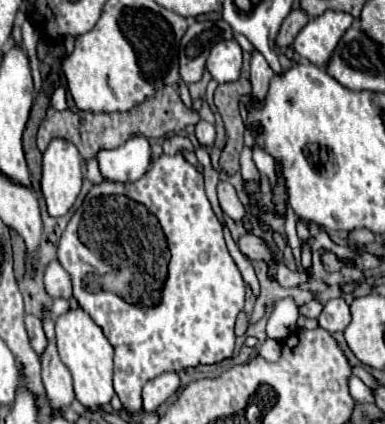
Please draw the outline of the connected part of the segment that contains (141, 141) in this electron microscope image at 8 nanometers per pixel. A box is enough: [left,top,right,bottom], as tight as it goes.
[96,137,152,183]

